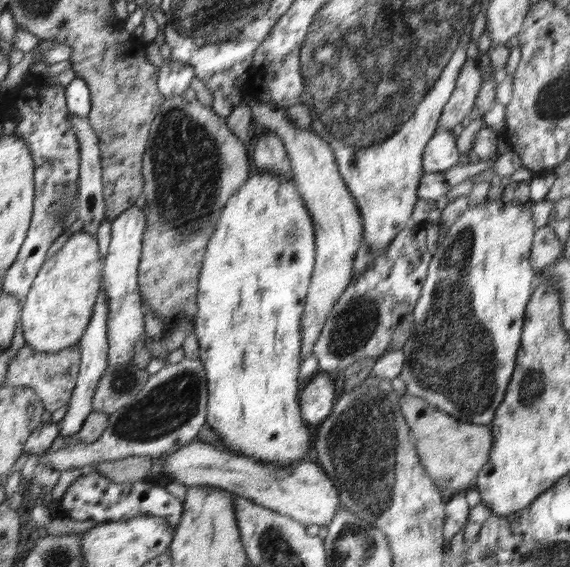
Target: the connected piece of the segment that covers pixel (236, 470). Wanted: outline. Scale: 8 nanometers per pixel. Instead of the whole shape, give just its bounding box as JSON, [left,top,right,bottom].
[161,438,340,526]

